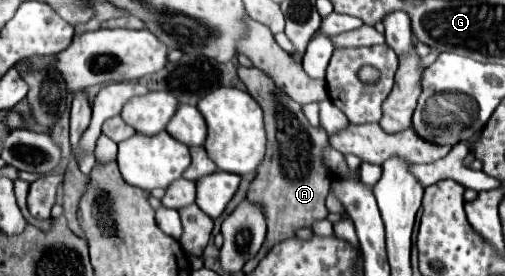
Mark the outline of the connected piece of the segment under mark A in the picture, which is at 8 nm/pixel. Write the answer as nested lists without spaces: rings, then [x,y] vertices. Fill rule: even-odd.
[[[239,67],[239,79],[245,83],[249,95],[263,109],[263,123],[265,123],[265,133],[267,133],[267,153],[265,153],[265,159],[257,167],[257,175],[251,181],[249,191],[247,191],[249,201],[263,203],[263,209],[265,209],[265,215],[267,215],[267,237],[265,237],[265,243],[263,243],[261,251],[257,253],[259,259],[263,259],[263,255],[273,245],[277,245],[279,241],[283,241],[287,237],[293,237],[297,229],[311,227],[313,221],[327,217],[325,197],[327,197],[329,185],[331,185],[331,171],[327,169],[327,165],[323,161],[323,151],[327,149],[327,133],[321,127],[311,127],[307,117],[301,111],[301,105],[295,103],[291,97],[287,97],[283,91],[279,91],[275,87],[275,83],[263,71]]]

